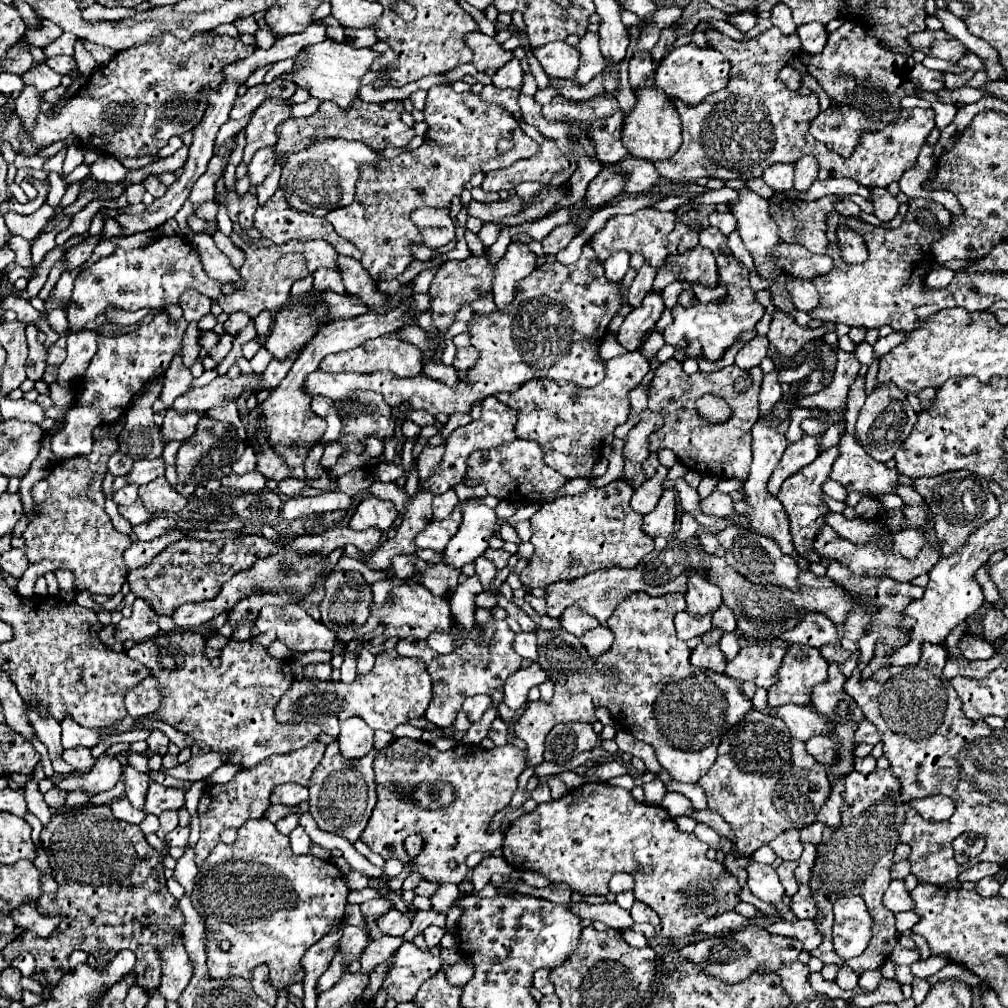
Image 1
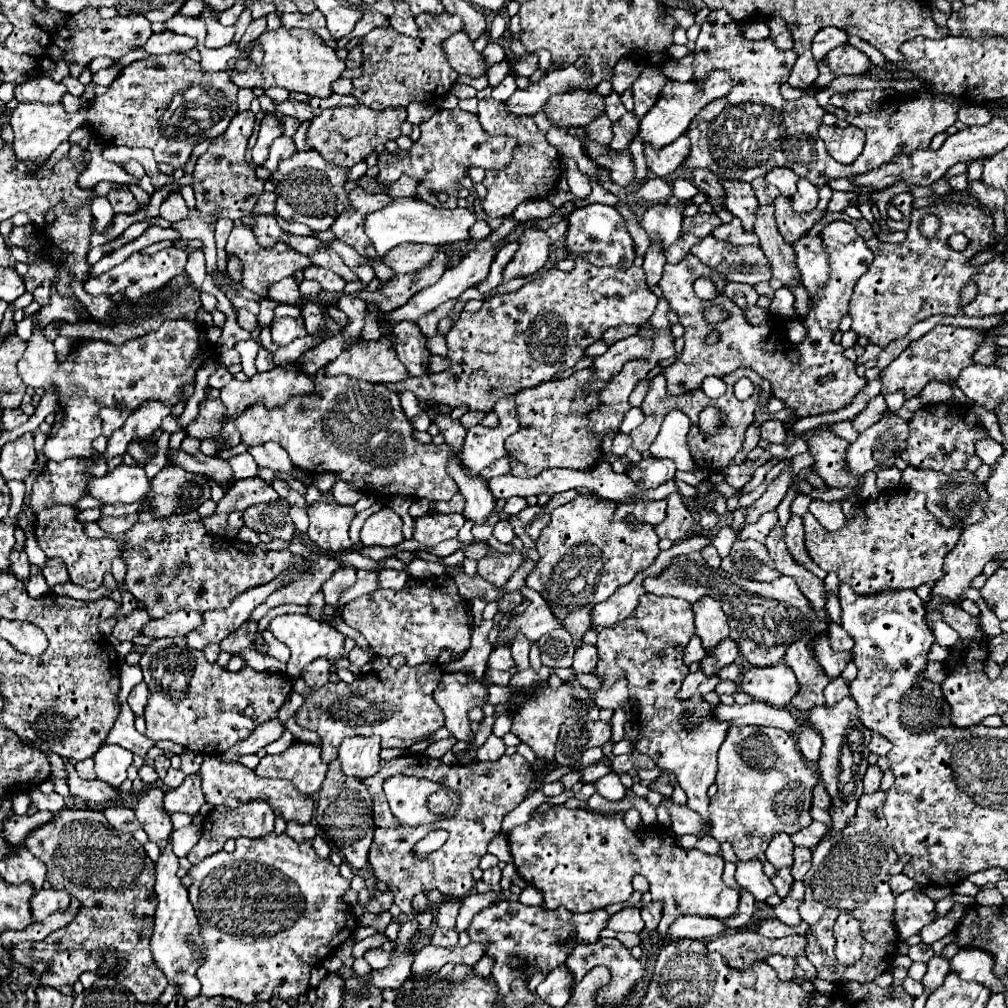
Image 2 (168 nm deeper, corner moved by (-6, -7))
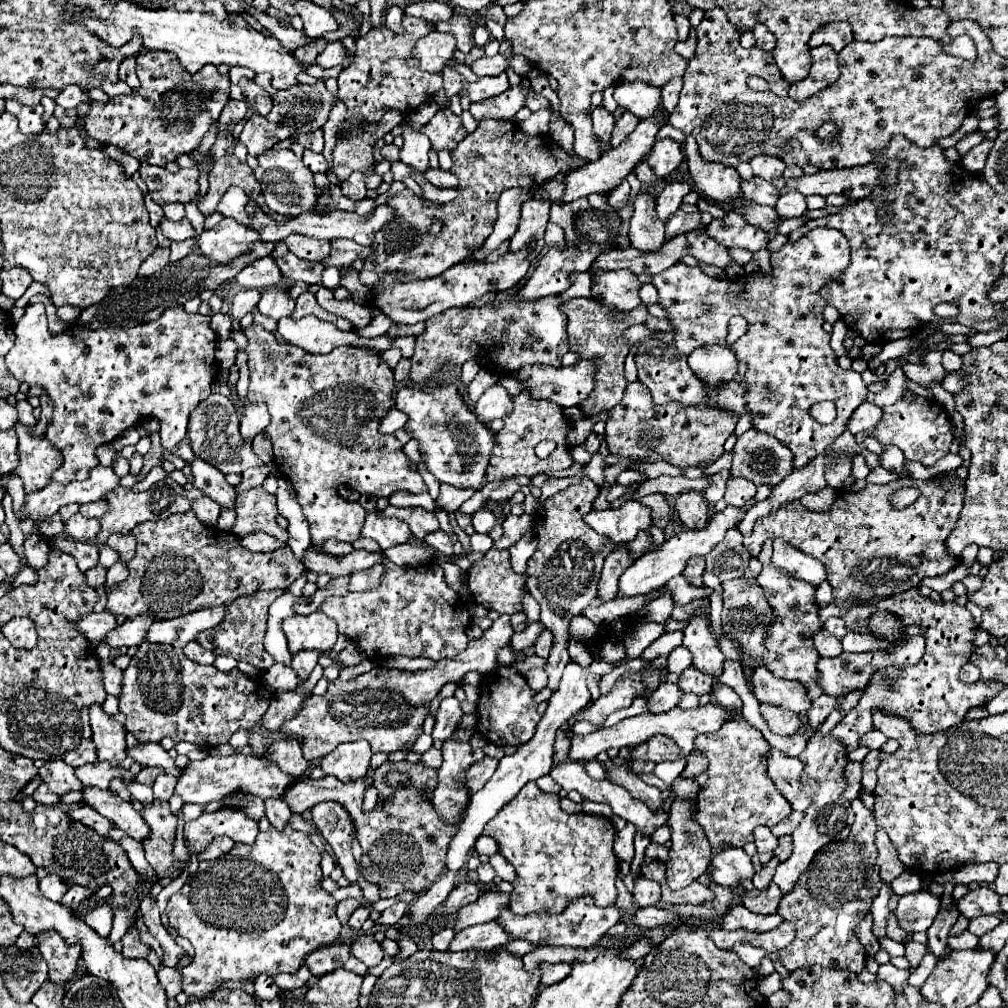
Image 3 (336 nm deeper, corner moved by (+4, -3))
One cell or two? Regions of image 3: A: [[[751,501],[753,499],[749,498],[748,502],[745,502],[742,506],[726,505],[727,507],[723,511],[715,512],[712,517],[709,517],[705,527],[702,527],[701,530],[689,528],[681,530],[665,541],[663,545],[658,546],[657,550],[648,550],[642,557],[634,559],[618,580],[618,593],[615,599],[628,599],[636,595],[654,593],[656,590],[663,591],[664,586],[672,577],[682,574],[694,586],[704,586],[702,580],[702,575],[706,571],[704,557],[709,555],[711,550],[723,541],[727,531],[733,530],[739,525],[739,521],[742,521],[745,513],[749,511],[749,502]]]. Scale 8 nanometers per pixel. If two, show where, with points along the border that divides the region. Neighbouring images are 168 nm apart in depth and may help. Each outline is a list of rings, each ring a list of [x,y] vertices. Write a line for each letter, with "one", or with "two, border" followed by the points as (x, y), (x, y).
A: two, border (703, 557), (701, 555), (692, 556), (686, 562), (682, 573)

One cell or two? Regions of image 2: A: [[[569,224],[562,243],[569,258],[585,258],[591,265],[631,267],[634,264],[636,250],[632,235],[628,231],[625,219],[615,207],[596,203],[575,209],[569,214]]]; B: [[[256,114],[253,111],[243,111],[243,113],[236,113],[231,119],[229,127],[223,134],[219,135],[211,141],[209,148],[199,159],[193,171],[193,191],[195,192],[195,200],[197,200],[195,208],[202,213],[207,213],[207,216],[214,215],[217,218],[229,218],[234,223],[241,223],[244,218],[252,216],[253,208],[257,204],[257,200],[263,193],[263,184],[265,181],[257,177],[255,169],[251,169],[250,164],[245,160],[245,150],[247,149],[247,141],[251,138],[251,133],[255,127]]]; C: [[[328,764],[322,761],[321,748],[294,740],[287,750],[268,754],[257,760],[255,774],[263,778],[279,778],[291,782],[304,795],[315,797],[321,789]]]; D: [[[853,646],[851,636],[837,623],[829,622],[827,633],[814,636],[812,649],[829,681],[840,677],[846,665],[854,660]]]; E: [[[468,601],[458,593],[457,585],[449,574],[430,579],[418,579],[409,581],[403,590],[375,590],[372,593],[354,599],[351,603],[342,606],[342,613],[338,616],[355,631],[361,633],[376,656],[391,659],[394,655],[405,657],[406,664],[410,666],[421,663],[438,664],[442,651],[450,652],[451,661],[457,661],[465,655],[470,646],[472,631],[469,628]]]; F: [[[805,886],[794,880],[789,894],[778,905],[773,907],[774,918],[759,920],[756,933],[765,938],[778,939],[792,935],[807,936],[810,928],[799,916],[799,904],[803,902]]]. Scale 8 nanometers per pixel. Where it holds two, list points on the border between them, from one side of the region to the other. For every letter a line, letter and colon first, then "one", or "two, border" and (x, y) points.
A: one
B: one
C: one
D: two, border (827, 633), (828, 644), (834, 650), (851, 652)
E: one
F: two, border (774, 918), (789, 925), (801, 922)

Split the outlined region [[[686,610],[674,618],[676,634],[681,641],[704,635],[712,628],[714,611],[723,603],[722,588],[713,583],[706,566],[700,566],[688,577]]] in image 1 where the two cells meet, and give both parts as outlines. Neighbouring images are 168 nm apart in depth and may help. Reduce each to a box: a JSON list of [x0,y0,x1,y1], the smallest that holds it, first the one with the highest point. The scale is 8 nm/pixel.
[[685,566,723,616],[674,611,714,641]]

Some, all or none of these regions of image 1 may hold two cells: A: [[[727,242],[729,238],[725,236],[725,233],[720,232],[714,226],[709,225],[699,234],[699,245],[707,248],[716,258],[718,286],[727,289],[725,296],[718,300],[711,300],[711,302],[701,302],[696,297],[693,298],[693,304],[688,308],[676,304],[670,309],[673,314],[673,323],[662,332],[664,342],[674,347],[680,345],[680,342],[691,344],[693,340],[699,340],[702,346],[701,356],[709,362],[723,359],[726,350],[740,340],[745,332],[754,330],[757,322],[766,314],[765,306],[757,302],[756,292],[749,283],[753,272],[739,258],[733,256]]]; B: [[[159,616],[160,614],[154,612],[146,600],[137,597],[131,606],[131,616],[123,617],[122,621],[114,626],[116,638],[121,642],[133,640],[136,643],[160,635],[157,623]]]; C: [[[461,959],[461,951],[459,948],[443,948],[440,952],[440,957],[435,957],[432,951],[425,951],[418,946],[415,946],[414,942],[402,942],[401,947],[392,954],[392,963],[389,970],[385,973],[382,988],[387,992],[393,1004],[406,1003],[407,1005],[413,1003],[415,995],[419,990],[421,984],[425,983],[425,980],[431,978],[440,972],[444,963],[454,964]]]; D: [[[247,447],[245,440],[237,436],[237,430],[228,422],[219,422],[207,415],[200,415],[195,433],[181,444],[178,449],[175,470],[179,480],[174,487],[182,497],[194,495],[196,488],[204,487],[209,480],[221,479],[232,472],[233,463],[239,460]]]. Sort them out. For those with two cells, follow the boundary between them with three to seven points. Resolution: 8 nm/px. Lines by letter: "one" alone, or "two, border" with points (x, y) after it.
A: one
B: one
C: one
D: one

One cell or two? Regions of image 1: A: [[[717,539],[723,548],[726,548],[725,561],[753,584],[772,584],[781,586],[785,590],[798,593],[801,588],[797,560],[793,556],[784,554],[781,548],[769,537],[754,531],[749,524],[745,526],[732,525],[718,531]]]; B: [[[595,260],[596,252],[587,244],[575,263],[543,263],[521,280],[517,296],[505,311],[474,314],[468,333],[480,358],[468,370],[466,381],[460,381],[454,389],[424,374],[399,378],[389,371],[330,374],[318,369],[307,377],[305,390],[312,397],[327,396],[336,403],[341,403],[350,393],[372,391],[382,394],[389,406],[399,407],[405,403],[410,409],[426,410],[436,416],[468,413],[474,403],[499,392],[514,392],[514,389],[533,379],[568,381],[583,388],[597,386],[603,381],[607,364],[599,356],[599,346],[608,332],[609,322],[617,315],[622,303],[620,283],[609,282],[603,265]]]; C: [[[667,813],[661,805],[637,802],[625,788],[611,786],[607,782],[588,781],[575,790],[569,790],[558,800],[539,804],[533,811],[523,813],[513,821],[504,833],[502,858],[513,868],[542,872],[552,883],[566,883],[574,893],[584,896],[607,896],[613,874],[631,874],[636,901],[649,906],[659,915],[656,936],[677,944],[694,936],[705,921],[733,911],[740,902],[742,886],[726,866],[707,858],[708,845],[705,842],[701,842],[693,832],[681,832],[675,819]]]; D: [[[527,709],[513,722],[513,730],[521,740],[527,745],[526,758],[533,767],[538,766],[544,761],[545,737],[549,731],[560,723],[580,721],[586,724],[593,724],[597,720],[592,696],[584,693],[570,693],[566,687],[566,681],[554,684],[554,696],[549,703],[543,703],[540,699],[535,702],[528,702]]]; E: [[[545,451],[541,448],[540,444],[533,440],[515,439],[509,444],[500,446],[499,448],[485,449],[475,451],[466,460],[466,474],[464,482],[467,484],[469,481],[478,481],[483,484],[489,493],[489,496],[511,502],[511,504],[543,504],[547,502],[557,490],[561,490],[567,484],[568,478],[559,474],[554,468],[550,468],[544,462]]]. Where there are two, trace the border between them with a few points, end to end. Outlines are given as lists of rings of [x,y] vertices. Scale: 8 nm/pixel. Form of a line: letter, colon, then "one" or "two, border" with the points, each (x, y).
A: one
B: one
C: one
D: one
E: one

